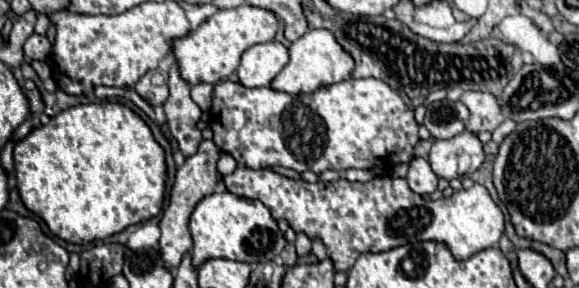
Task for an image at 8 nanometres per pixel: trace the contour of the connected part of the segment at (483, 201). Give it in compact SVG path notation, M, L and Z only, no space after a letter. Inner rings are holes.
M245 165L223 177L225 187L247 199L259 199L269 207L275 219L285 219L295 233L305 233L311 241L321 239L327 257L333 261L335 271L349 271L361 253L383 253L395 247L435 241L445 243L457 261L465 261L471 255L491 249L503 235L503 213L489 197L483 185L455 191L453 197L431 201L413 193L403 177L381 175L365 183L353 183L347 179L307 183L301 179L287 179L271 169L253 171Z

